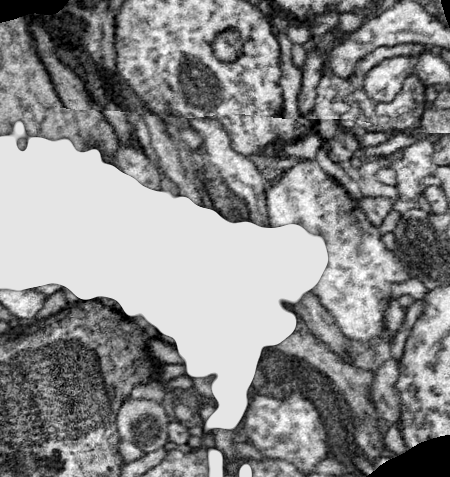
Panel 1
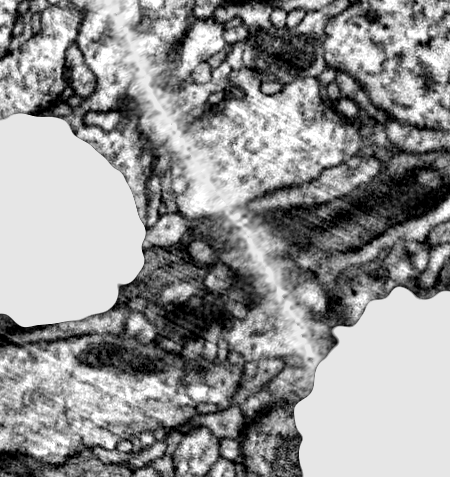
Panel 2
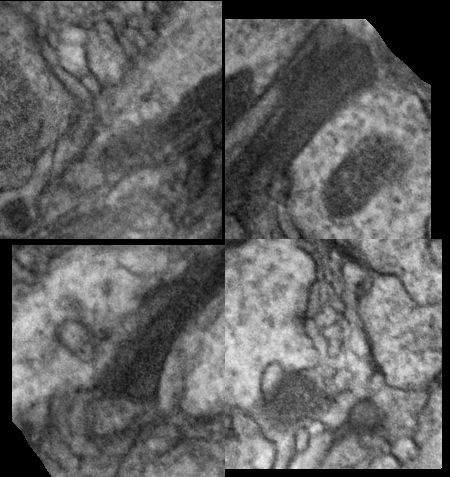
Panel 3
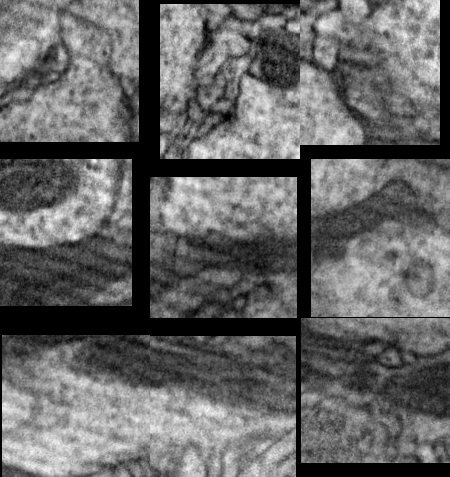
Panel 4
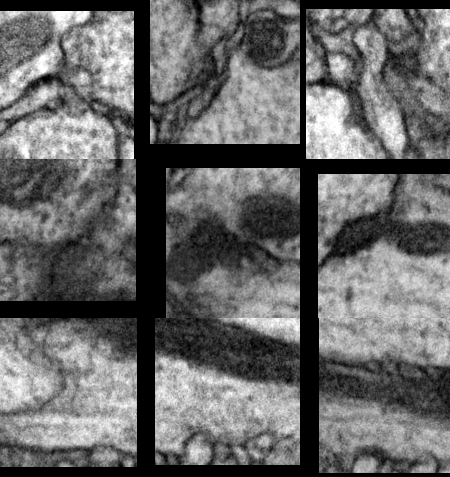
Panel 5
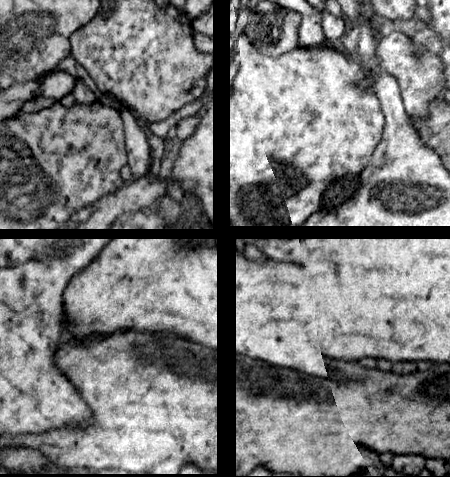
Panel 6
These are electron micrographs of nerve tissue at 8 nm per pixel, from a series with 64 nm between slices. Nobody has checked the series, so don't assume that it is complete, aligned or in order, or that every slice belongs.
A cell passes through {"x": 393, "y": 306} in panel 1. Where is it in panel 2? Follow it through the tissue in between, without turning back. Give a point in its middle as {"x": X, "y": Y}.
{"x": 347, "y": 108}

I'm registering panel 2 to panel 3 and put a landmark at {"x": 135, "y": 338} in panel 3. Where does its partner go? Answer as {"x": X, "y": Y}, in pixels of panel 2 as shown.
{"x": 358, "y": 227}

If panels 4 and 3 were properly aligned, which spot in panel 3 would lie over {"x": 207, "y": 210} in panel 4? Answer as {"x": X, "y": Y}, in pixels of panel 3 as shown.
{"x": 259, "y": 255}

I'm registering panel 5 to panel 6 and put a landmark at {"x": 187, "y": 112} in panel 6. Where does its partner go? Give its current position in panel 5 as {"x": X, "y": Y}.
{"x": 194, "y": 95}

